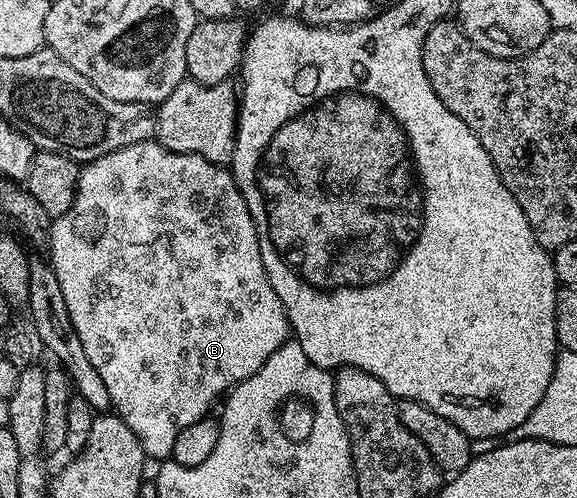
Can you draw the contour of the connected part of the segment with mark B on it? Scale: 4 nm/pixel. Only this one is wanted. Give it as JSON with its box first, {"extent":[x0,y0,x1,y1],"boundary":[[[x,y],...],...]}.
{"extent":[46,139,292,458],"boundary":[[[149,139],[87,162],[76,180],[76,194],[71,207],[51,222],[46,253],[54,275],[58,275],[62,296],[66,299],[66,311],[70,311],[70,323],[74,323],[74,331],[78,331],[78,339],[82,339],[82,348],[90,363],[94,363],[94,371],[102,375],[106,391],[110,391],[116,416],[122,418],[134,435],[138,435],[145,458],[171,458],[180,441],[180,433],[198,424],[211,411],[216,397],[218,401],[238,383],[250,379],[250,375],[254,375],[254,371],[258,371],[258,367],[262,367],[262,363],[266,363],[278,347],[290,340],[292,325],[288,322],[286,307],[282,307],[282,299],[278,299],[274,287],[270,287],[268,272],[262,263],[262,251],[258,247],[258,231],[246,207],[246,199],[242,199],[238,191],[231,168],[207,161],[202,155],[175,153],[159,141]]]}

